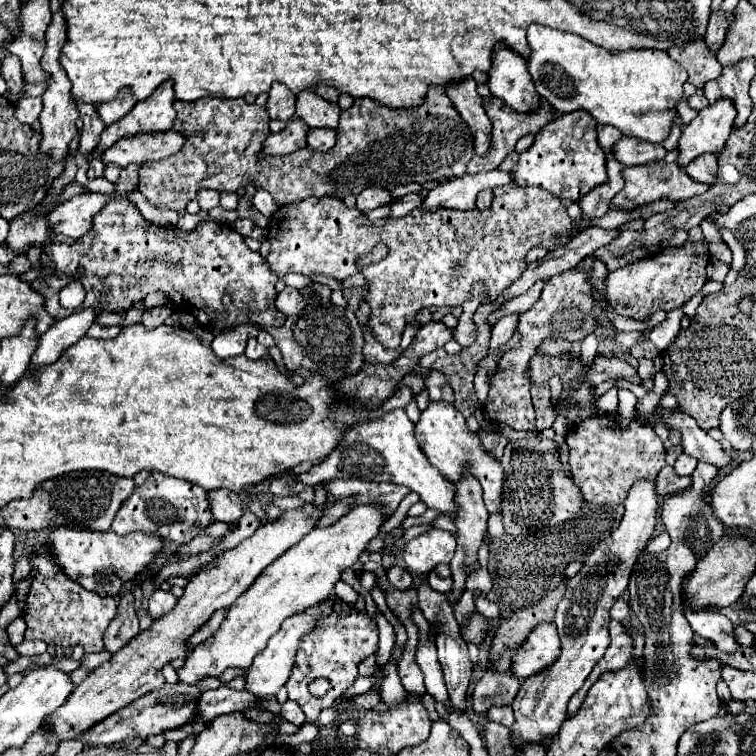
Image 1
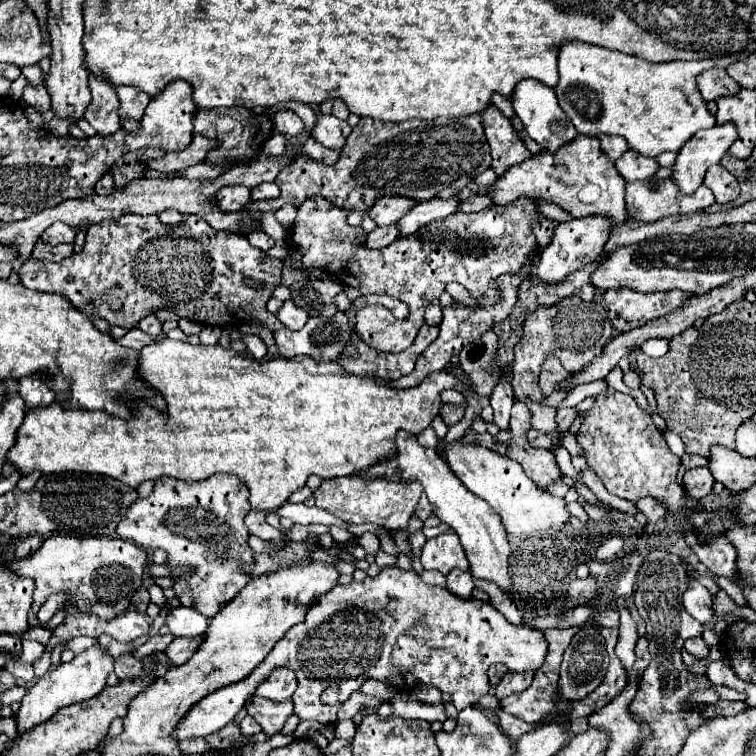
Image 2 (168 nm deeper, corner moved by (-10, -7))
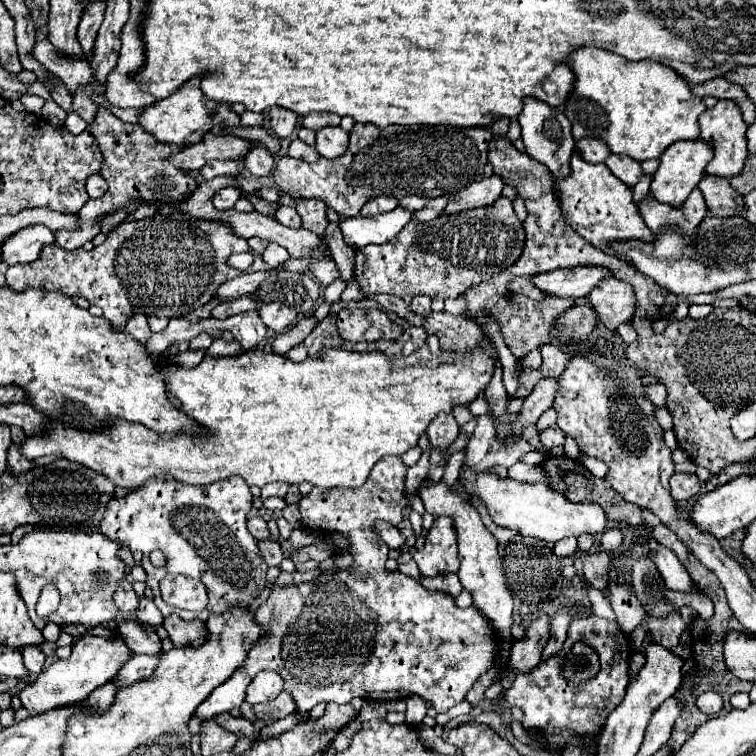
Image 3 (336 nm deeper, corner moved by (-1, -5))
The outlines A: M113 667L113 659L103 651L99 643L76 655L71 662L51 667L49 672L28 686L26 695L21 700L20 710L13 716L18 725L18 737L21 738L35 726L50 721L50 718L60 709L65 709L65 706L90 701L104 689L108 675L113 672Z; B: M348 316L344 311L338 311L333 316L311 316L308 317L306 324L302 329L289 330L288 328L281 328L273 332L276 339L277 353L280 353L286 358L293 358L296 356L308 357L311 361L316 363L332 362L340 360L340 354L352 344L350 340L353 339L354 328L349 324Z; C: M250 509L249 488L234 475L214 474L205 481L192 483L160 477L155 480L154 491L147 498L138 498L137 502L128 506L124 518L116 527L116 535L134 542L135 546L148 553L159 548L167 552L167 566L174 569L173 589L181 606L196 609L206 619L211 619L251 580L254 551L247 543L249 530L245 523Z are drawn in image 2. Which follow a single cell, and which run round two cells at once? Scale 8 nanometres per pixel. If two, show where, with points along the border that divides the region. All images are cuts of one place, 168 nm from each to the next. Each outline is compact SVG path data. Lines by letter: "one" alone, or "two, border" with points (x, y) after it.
A: one
B: one
C: one

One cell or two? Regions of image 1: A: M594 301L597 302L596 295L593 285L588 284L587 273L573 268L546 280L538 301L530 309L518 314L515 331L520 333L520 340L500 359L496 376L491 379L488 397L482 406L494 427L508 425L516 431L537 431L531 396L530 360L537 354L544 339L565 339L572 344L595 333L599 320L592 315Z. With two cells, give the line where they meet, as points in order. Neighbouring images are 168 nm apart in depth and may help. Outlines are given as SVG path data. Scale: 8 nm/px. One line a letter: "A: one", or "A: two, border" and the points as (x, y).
A: one

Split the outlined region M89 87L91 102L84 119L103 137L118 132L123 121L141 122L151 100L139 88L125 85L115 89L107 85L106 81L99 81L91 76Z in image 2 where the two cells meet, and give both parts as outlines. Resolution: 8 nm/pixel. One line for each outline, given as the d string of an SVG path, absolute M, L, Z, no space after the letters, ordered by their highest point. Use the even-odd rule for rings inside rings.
M89 77L91 91L90 106L86 110L84 119L89 122L97 134L109 137L121 128L121 118L118 113L120 101L116 89L107 85L106 81Z
M129 85L120 86L116 89L120 106L118 113L121 121L142 121L146 107L149 106L150 96L143 90Z

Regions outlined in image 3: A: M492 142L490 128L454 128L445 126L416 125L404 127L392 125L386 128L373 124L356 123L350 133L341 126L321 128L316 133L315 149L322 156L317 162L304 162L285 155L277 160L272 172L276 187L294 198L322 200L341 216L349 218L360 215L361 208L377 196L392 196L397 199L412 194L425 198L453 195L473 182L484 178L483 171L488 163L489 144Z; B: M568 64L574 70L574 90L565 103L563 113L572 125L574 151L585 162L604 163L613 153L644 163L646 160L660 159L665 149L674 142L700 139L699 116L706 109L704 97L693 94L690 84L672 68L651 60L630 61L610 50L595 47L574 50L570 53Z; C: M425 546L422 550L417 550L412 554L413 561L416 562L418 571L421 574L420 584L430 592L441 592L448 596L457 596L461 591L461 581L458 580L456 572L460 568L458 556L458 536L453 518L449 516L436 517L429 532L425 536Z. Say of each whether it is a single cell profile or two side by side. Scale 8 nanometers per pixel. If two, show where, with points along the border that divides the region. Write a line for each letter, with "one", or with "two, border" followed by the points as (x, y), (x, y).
A: two, border (350, 133), (348, 145), (340, 155), (330, 159), (321, 157)
B: two, border (574, 141), (582, 137), (598, 138), (612, 152)
C: two, border (455, 573), (449, 572), (447, 574), (422, 577)

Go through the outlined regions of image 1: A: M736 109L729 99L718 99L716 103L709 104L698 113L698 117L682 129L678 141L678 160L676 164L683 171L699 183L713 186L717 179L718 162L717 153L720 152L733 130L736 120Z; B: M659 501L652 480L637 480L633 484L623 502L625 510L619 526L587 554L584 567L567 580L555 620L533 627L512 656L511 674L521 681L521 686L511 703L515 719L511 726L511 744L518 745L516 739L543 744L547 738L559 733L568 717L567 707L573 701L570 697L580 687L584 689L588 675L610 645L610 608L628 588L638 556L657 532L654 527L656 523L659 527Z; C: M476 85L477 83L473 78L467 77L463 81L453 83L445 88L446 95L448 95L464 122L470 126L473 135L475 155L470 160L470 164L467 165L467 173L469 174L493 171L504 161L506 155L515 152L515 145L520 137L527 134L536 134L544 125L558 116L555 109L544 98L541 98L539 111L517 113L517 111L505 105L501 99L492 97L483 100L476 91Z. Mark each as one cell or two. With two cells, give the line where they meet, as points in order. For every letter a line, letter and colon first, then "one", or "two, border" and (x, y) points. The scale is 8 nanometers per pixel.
A: two, border (716, 154), (711, 152), (699, 154), (683, 168)
B: two, border (553, 621), (560, 644), (558, 657), (550, 665), (528, 676), (521, 682)
C: two, border (483, 100), (483, 108), (492, 125), (490, 129), (490, 146), (482, 155), (475, 154)

